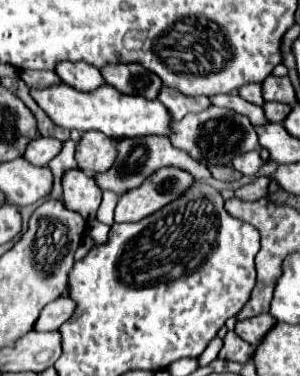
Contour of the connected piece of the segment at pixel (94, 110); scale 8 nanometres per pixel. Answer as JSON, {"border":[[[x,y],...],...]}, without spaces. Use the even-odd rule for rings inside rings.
{"border":[[[61,83],[49,89],[33,89],[33,99],[45,113],[61,127],[77,129],[77,131],[101,131],[107,137],[119,141],[125,137],[147,137],[147,135],[163,135],[169,137],[173,133],[171,125],[171,113],[165,105],[161,105],[157,99],[147,101],[143,97],[123,95],[111,85],[101,85],[97,91],[91,93],[79,93],[77,89]]]}

